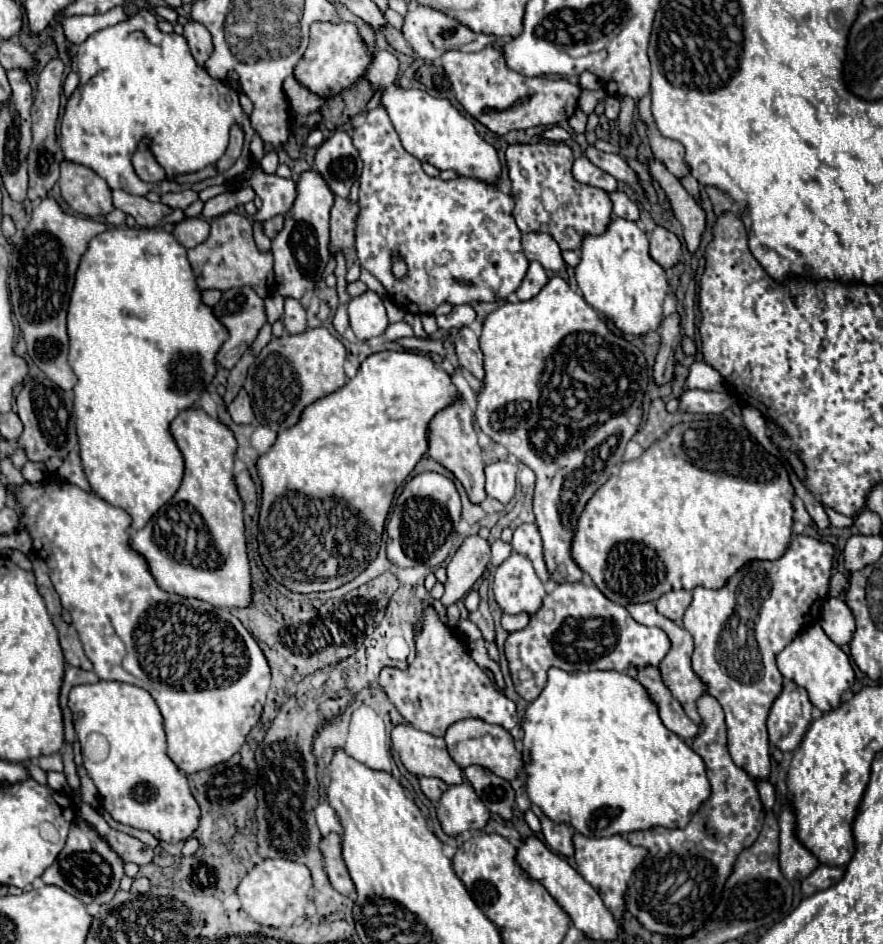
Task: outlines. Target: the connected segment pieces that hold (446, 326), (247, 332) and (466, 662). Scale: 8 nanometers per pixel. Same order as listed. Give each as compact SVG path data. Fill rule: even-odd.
M463 304L463 306L455 306L451 310L451 314L447 314L447 316L437 316L437 326L443 330L453 330L453 328L471 326L473 320L475 320L473 306Z
M241 286L241 288L231 288L227 292L223 292L223 298L217 306L213 306L213 312L217 314L217 318L227 326L229 330L229 340L223 344L221 352L217 354L217 362L223 368L233 368L235 362L245 354L245 350L253 344L253 340L257 338L259 330L263 328L263 324L267 322L267 314L265 314L265 302L263 298L255 292L255 288L251 286Z
M433 610L423 614L423 630L417 636L417 658L407 670L383 668L379 682L401 716L431 736L443 736L449 726L467 718L479 718L487 724L511 730L517 726L519 716L515 704L495 688L487 674L473 662L465 640L439 622Z

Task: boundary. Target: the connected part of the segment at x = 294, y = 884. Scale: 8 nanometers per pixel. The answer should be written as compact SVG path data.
M285 858L263 860L253 866L247 876L241 880L237 894L241 898L243 910L261 926L293 926L299 918L305 916L305 908L309 904L309 894L313 888L311 872L305 864L291 862Z

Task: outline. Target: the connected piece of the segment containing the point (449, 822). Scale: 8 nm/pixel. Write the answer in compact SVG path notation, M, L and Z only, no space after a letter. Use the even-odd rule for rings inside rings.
M463 782L459 786L451 786L439 802L437 818L447 836L461 836L467 830L483 830L489 820L489 810L477 798L473 788Z

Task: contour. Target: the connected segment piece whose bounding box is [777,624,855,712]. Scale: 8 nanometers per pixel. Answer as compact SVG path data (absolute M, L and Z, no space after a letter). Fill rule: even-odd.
M813 624L803 632L799 632L799 636L777 654L777 666L783 678L793 680L795 684L805 688L811 704L823 712L837 708L839 698L851 688L855 680L849 656L827 638L827 634L819 624Z

